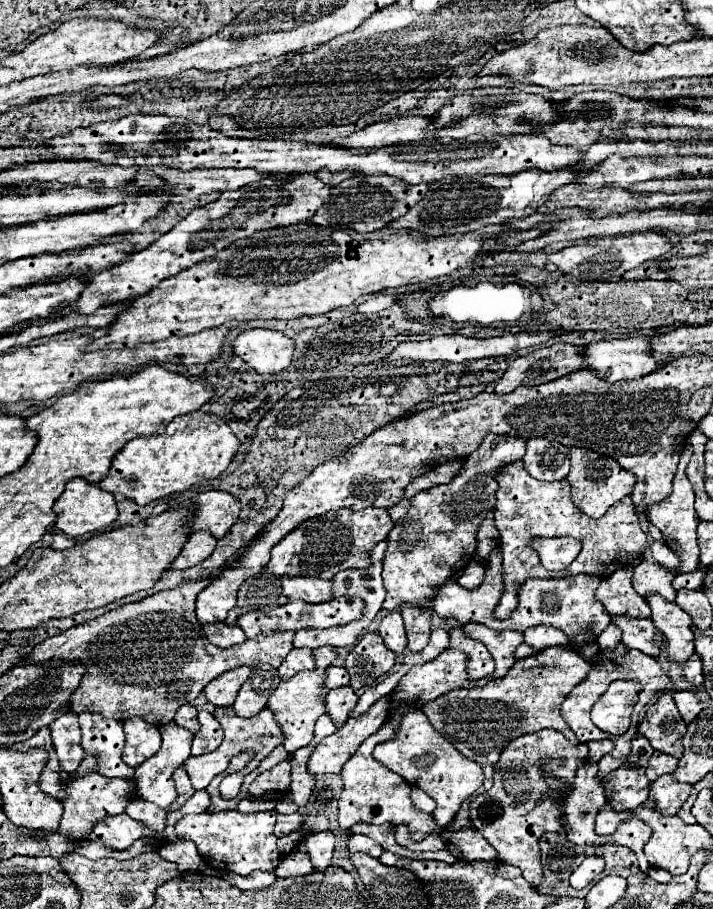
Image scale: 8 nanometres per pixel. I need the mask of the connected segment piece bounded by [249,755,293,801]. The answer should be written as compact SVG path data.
M289 755L277 767L255 777L255 781L249 785L251 795L255 795L257 799L273 799L273 801L279 801L281 797L285 797L291 785L291 757L293 755Z

